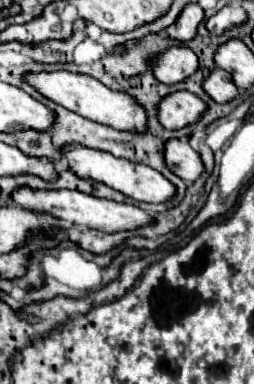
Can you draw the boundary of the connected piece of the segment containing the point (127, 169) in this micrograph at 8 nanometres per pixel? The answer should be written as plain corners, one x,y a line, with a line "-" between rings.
67,148
67,152
63,152
65,158
69,160
69,168
75,168
75,172
79,172
79,176
87,176
89,180
99,180
107,186
111,186
113,190
123,192
125,196
139,200
139,202
167,202
175,196
177,188
175,184
171,184
161,172
145,166
145,164
131,164
129,160
119,160
115,156
111,156
109,152
95,152
91,148

